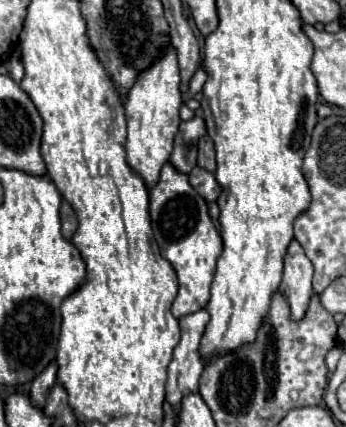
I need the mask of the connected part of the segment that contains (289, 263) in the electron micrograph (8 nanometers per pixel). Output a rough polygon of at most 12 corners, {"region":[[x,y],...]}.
{"region":[[292,239],[278,287],[292,319],[302,319],[312,297],[314,267]]}

